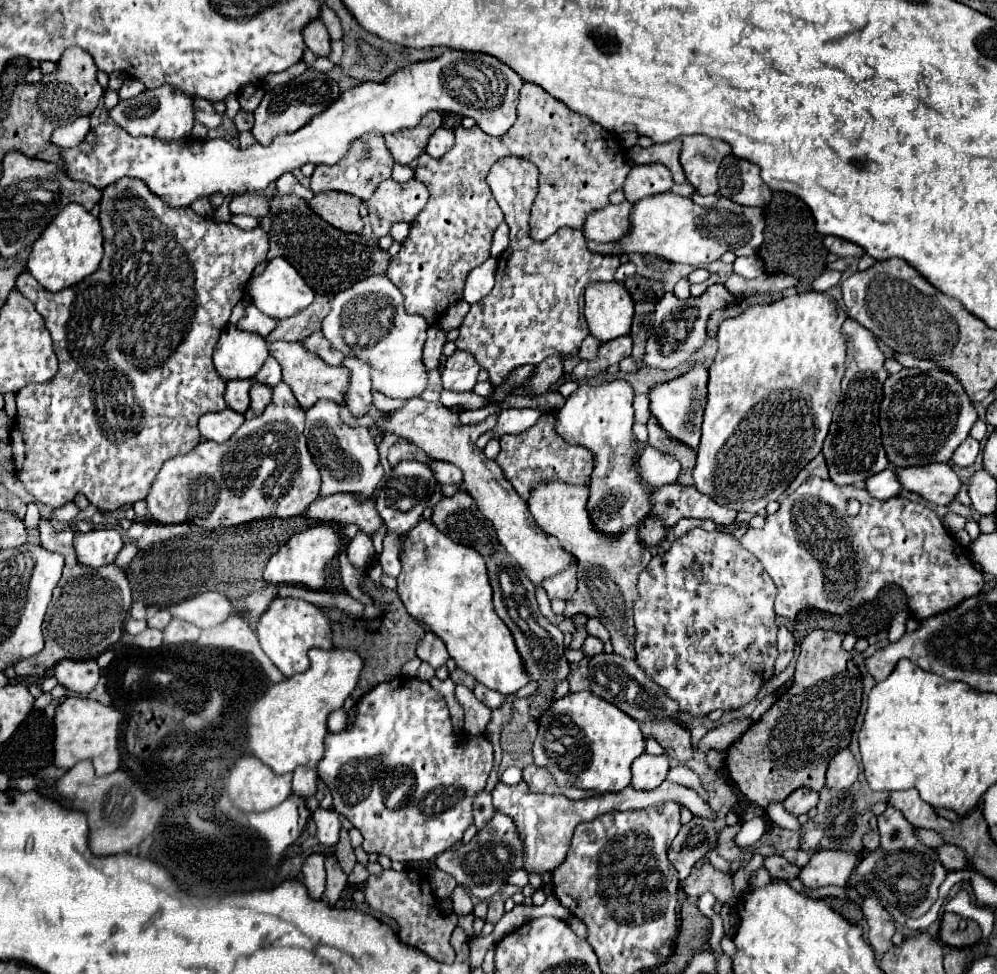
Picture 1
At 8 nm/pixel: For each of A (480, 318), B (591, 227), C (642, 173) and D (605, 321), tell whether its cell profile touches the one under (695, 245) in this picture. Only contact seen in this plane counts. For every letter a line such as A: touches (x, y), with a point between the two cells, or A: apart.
A: touches (594, 251)
B: touches (617, 238)
C: touches (651, 196)
D: apart

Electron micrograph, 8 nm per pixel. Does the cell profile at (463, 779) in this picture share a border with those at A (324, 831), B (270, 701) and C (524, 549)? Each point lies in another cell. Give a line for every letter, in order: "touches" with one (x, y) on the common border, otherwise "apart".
A: touches (336, 810)
B: touches (324, 752)
C: apart

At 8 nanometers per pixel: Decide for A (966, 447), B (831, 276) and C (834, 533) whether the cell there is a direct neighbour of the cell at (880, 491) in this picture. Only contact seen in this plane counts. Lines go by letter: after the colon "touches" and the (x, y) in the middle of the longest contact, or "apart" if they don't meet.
A: apart
B: apart
C: touches (878, 497)

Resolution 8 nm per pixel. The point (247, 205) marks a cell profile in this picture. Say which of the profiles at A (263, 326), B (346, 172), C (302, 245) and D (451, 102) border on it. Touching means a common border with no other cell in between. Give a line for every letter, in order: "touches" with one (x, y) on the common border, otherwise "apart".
A: apart
B: apart
C: touches (268, 209)
D: touches (247, 192)

